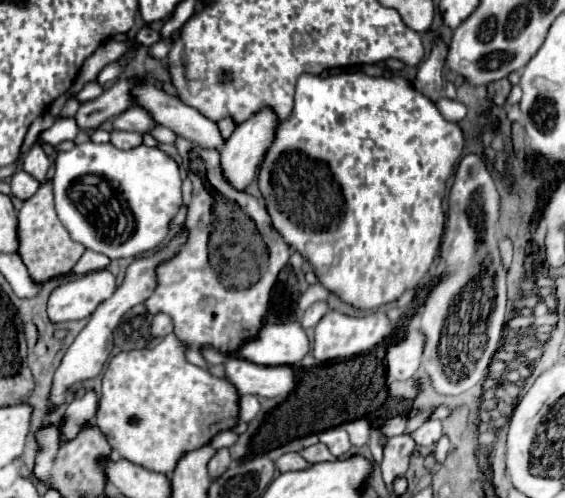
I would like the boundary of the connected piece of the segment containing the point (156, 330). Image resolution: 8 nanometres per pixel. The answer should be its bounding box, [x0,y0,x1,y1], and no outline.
[151,314,173,338]

